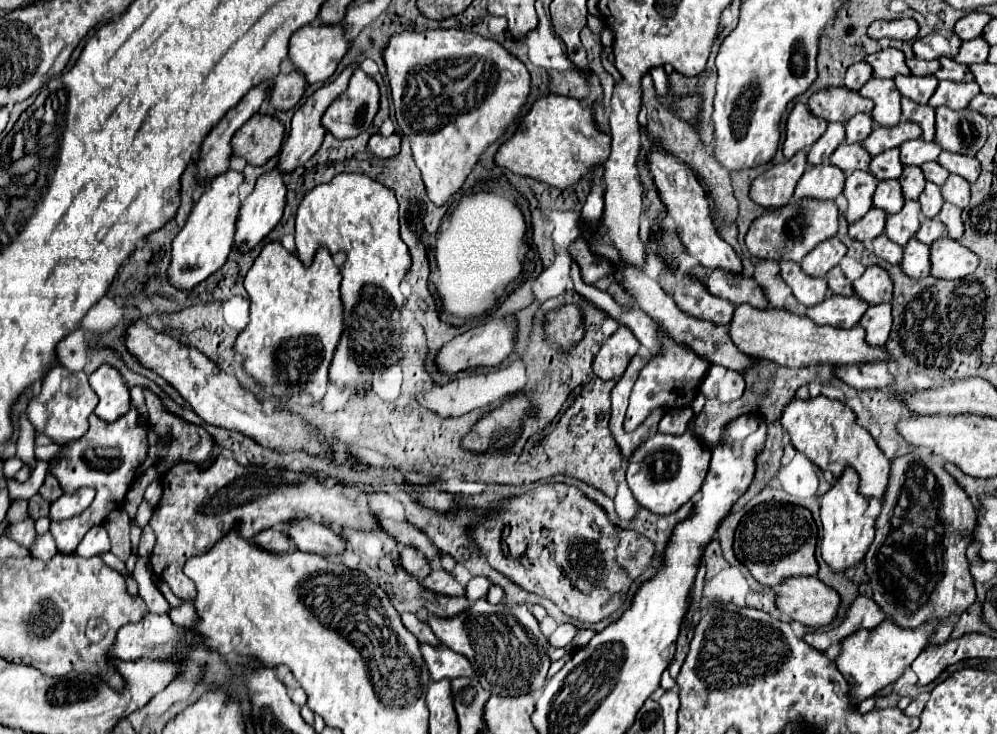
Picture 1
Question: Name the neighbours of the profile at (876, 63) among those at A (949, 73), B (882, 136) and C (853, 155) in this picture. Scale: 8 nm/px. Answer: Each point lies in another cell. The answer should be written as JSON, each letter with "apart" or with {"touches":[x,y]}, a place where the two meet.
{"A":"apart","B":"apart","C":"apart"}

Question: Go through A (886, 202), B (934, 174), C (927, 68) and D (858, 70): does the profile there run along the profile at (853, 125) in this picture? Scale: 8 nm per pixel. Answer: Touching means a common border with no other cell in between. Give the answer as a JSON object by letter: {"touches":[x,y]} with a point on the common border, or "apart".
{"A":"apart","B":"apart","C":"apart","D":"apart"}

